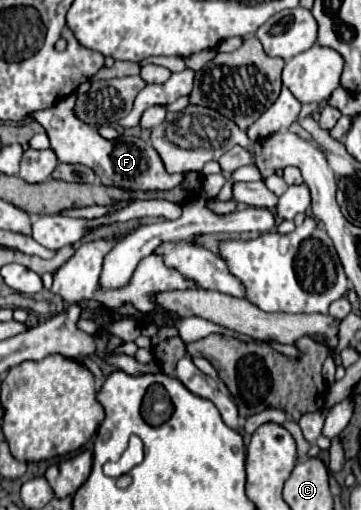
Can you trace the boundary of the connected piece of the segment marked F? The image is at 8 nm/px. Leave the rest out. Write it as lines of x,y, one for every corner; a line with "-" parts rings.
76,94
60,100
56,106
46,110
36,110
30,116
38,120
50,138
50,148
54,150
56,158
64,164
84,164
94,170
94,174
102,180
104,186
116,186
122,190
172,190
182,182
182,174
168,174
158,152
152,144
144,142
140,136
120,136
116,140
102,138
96,128
80,122
72,114
72,106
76,102

